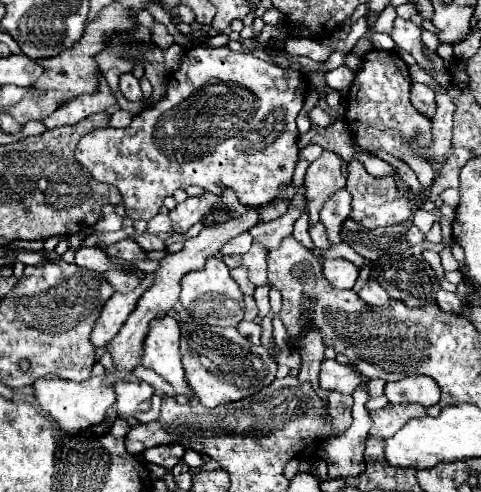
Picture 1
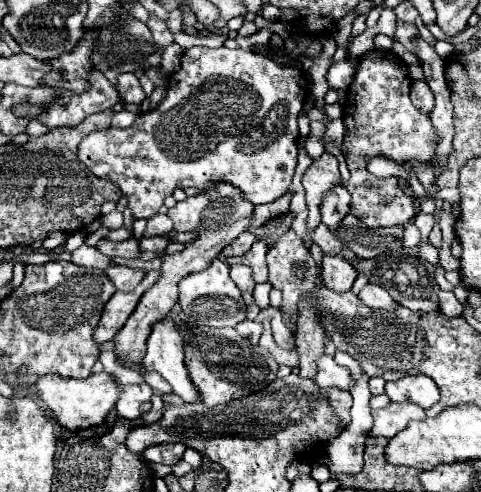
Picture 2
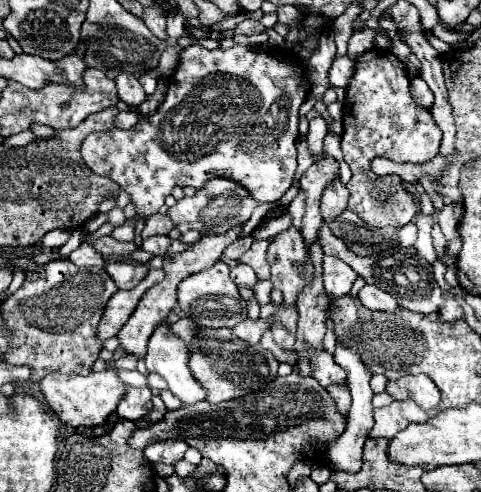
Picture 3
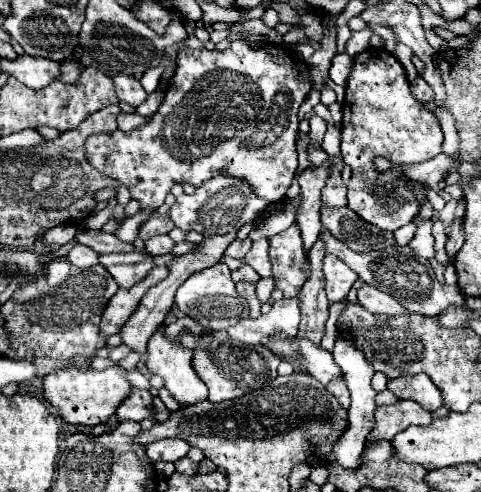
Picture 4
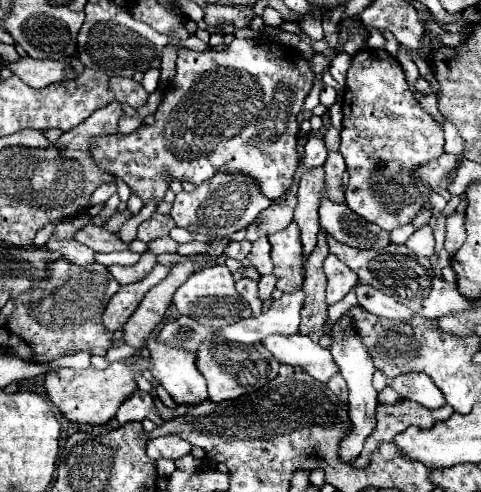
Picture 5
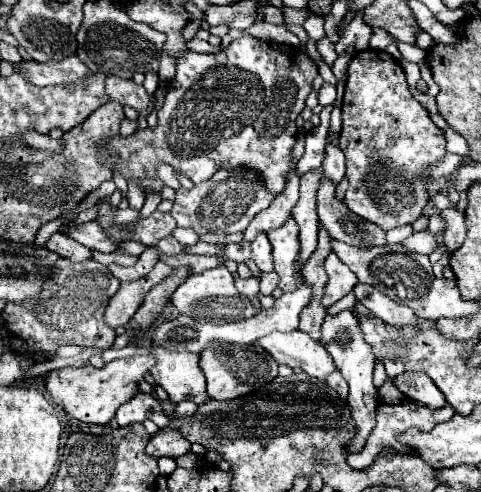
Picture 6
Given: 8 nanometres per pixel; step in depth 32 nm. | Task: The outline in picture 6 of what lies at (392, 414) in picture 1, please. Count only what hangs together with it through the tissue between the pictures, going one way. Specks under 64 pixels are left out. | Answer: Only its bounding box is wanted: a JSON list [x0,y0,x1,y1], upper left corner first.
[348,400,454,470]

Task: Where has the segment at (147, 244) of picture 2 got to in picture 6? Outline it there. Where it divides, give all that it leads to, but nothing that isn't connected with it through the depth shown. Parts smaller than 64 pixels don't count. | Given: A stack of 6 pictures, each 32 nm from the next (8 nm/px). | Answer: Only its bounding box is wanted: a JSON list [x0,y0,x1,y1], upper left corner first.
[154,236,182,254]

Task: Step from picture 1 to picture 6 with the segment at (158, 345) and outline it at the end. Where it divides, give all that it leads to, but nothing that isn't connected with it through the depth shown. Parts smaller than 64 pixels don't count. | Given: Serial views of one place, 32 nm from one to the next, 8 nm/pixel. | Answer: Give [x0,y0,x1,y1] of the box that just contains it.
[150,344,208,404]

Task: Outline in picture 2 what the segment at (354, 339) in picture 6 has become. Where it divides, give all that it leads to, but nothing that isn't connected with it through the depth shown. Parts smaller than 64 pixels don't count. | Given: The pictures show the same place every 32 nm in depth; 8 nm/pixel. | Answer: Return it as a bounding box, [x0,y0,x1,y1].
[322,352,372,476]

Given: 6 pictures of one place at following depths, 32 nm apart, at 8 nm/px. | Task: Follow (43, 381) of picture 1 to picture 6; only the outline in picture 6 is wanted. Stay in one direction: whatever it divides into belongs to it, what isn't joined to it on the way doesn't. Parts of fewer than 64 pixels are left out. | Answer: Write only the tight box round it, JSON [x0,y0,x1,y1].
[46,354,154,424]

